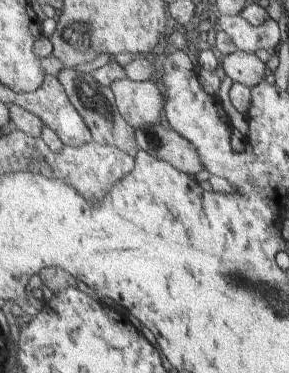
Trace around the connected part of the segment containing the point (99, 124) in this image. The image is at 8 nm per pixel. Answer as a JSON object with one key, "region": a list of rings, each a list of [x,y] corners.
{"region":[[[65,68],[60,75],[60,81],[68,90],[69,98],[72,99],[76,109],[80,111],[81,116],[91,127],[96,142],[119,147],[119,149],[131,154],[132,157],[138,156],[142,148],[137,142],[133,129],[130,128],[129,123],[121,114],[115,93],[111,88],[102,85],[93,74],[81,73],[79,69],[74,68]]]}

